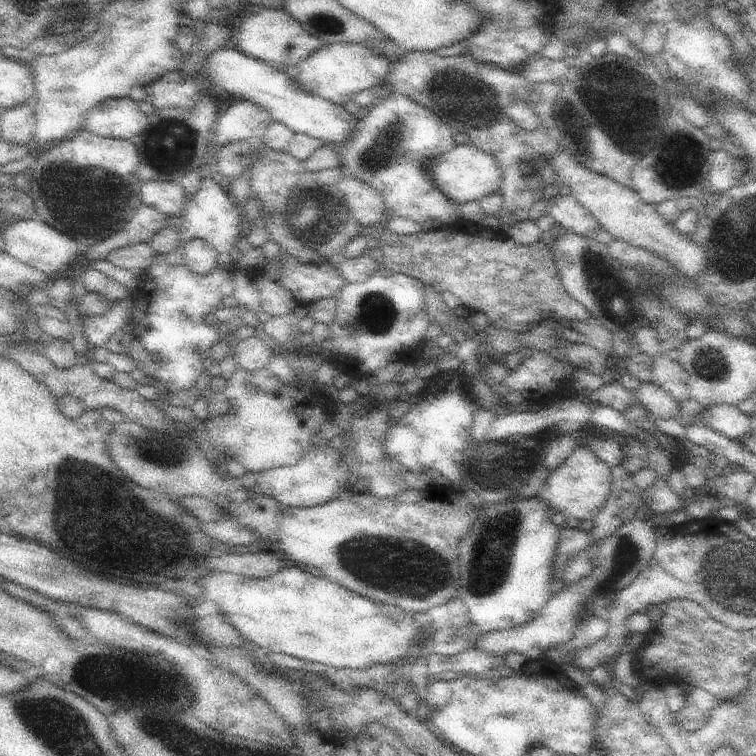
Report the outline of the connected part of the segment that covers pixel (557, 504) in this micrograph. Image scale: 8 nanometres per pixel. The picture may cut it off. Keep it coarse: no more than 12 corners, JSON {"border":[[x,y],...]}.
{"border":[[580,444],[551,472],[552,512],[594,520],[606,506],[610,466]]}

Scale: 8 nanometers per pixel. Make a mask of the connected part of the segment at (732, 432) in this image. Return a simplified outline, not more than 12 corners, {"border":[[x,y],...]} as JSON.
{"border":[[736,405],[707,406],[692,420],[741,443],[752,417]]}

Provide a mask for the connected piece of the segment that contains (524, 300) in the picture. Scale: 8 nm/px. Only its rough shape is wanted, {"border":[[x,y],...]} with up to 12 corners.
{"border":[[381,228],[382,264],[495,329],[586,322],[544,241]]}

